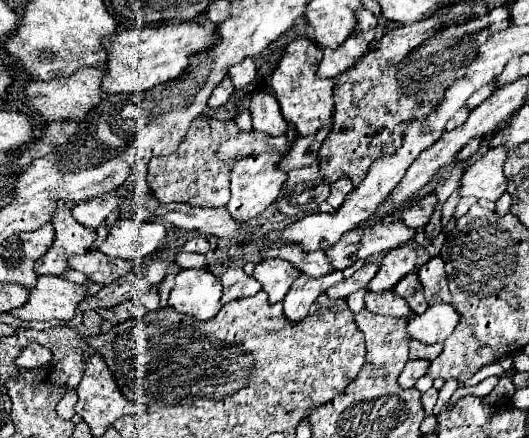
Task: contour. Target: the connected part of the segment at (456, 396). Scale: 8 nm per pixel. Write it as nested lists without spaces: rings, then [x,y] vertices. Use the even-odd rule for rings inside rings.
[[[492,376],[486,378],[475,386],[459,387],[451,397],[450,404],[457,402],[460,398],[466,395],[474,395],[480,398],[488,395],[492,391],[492,389],[497,385],[498,380],[500,378],[501,377],[499,376]]]

